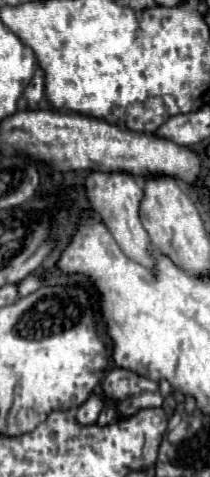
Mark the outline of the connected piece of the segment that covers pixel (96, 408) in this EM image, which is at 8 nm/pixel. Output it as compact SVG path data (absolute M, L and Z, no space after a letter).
M93 394L87 402L83 402L77 410L77 424L79 426L91 426L97 422L99 412L103 410L103 398Z

